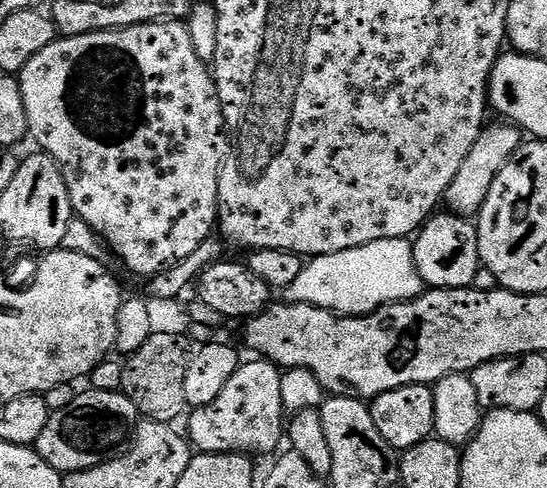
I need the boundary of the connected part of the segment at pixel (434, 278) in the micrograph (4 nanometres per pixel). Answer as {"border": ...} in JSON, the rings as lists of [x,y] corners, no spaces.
{"border":[[[434,214],[421,226],[412,241],[417,273],[430,289],[467,288],[474,283],[477,268],[482,267],[477,241],[477,225],[472,219],[456,214]]]}

